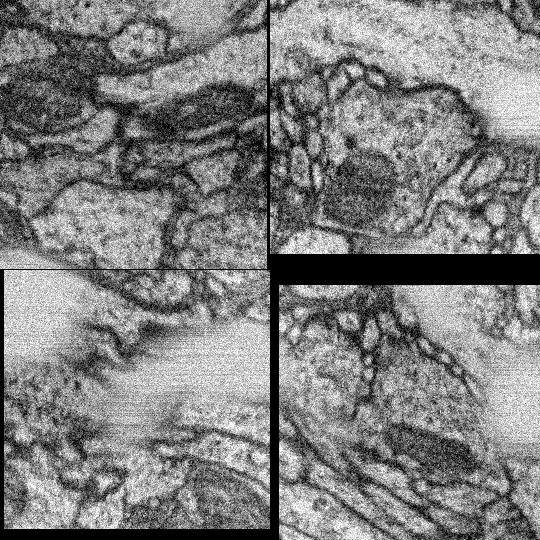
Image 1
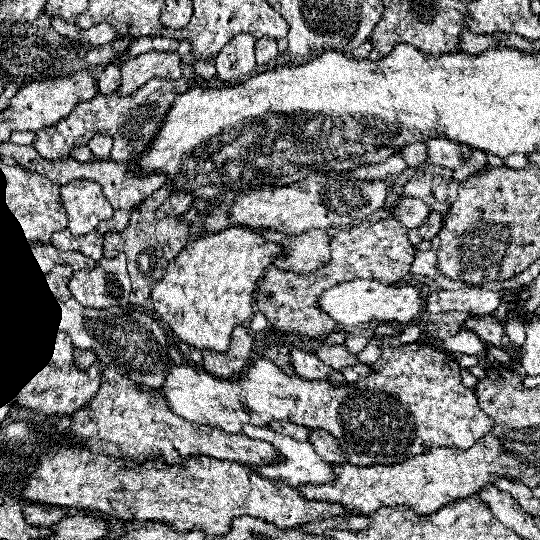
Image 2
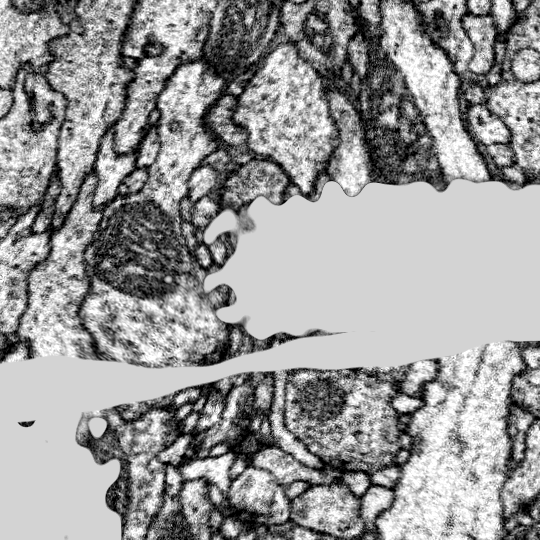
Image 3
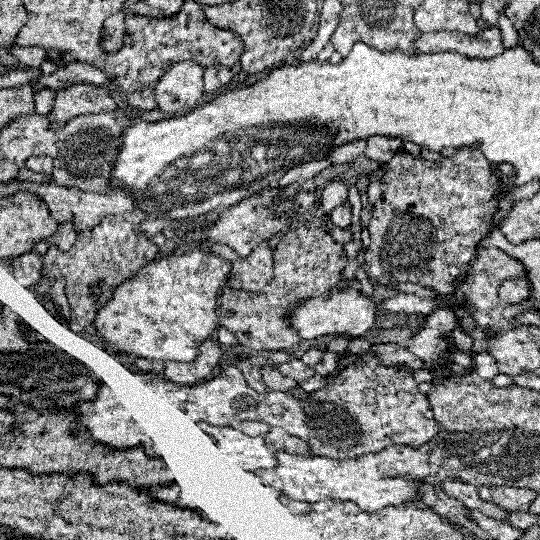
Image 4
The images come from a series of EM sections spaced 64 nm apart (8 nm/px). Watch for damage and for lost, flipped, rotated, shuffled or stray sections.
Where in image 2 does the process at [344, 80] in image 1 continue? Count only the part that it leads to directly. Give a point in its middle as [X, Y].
[444, 154]

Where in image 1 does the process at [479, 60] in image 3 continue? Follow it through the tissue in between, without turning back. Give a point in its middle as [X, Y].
[20, 45]

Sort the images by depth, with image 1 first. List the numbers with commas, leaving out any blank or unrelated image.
1, 4, 2, 3

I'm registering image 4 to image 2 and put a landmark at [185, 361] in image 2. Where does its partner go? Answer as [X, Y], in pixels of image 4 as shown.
[140, 373]

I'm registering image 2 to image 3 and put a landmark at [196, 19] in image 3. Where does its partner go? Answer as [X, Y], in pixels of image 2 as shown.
[136, 404]

